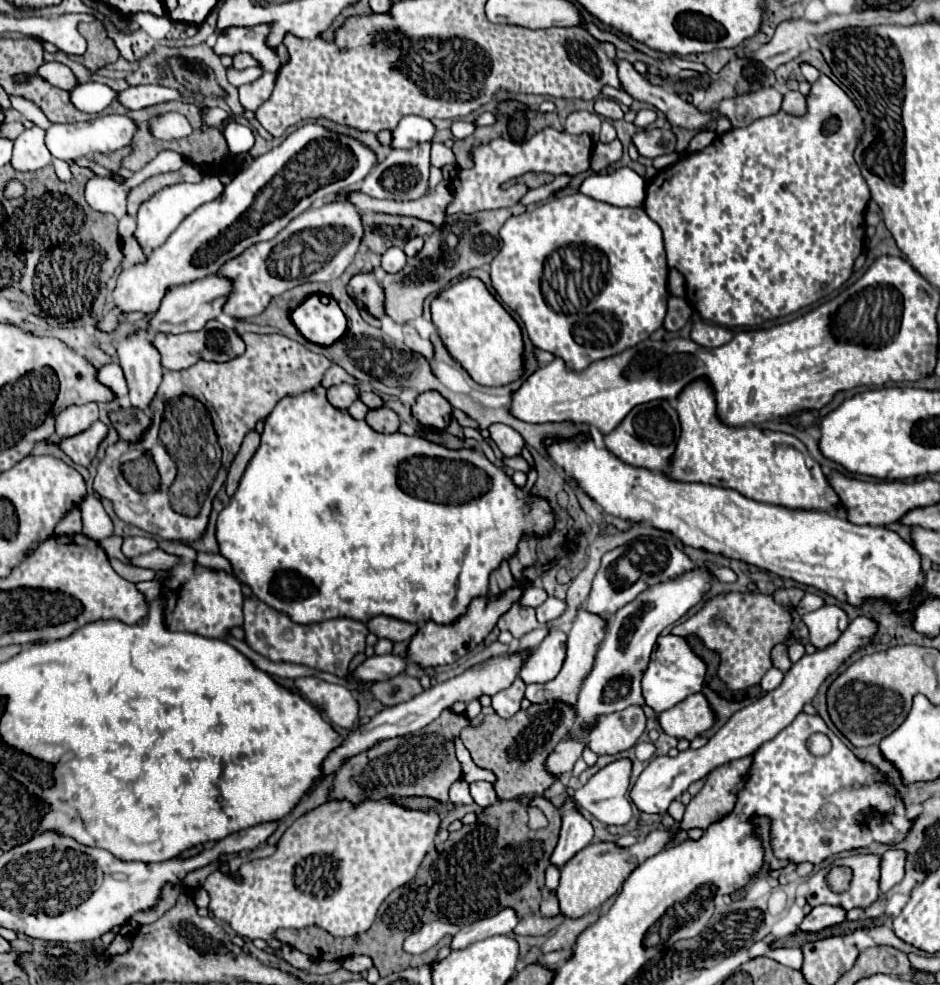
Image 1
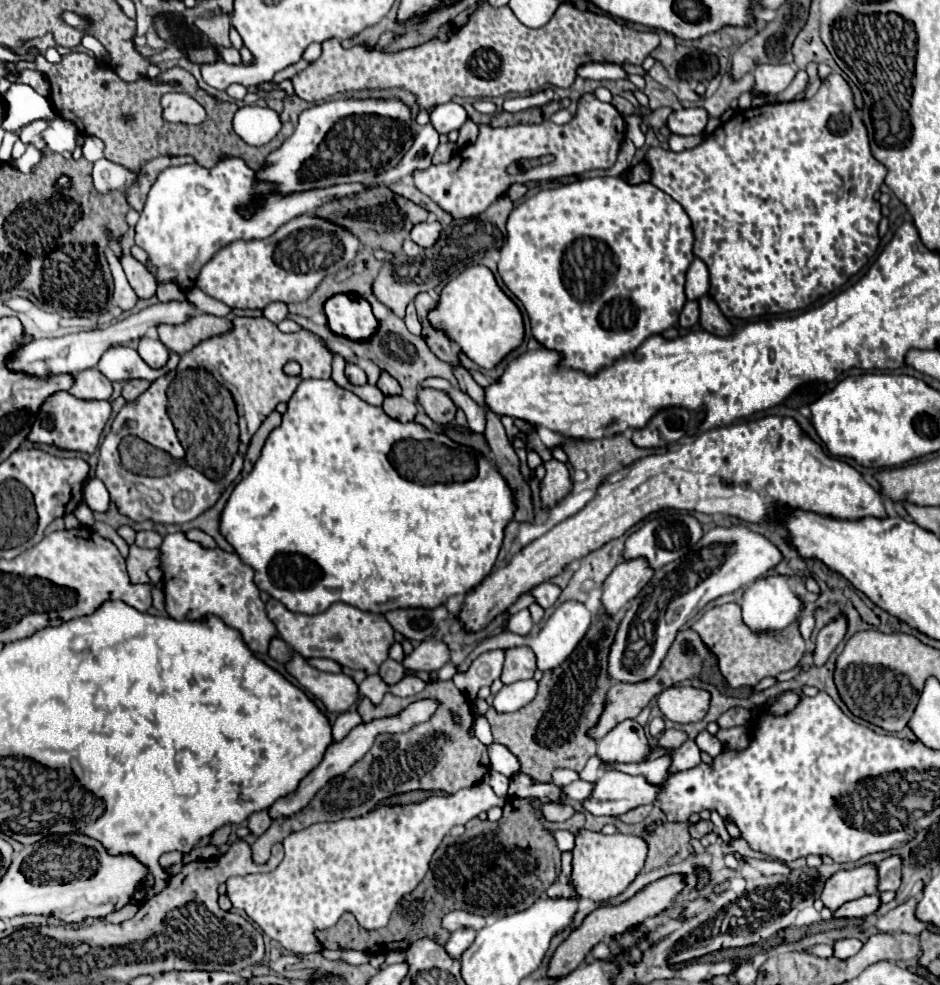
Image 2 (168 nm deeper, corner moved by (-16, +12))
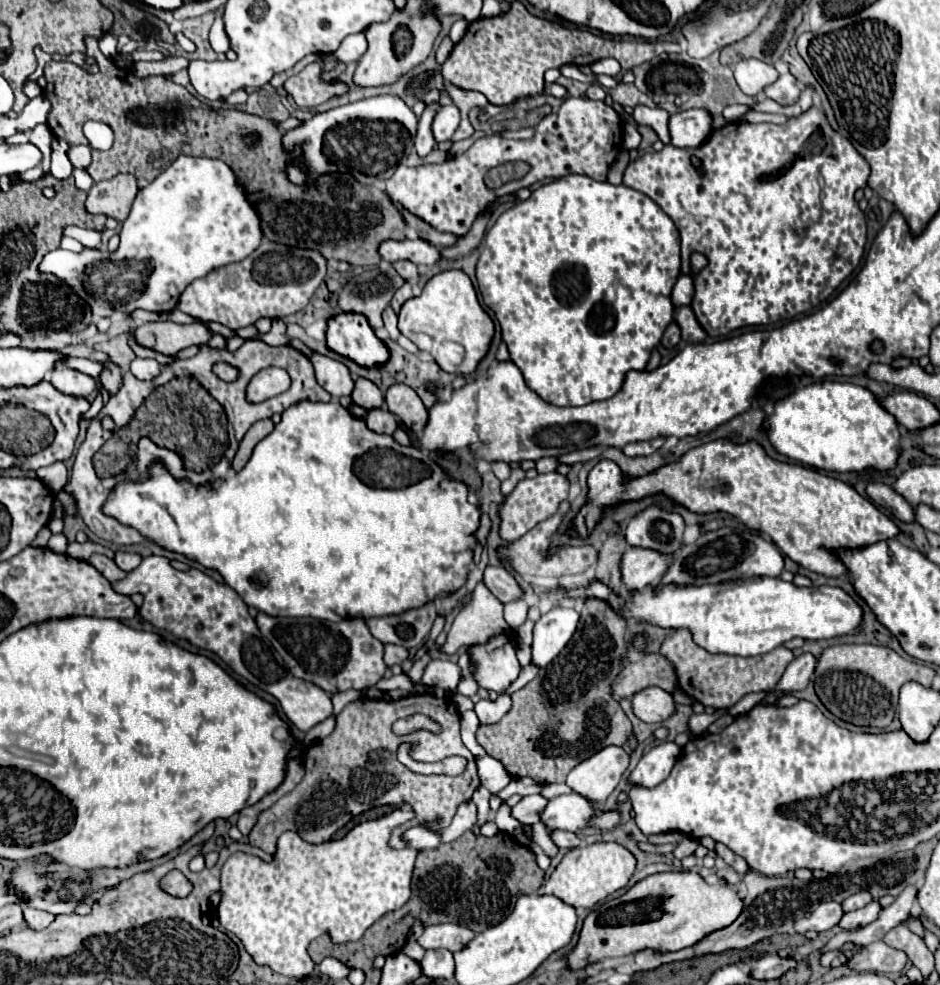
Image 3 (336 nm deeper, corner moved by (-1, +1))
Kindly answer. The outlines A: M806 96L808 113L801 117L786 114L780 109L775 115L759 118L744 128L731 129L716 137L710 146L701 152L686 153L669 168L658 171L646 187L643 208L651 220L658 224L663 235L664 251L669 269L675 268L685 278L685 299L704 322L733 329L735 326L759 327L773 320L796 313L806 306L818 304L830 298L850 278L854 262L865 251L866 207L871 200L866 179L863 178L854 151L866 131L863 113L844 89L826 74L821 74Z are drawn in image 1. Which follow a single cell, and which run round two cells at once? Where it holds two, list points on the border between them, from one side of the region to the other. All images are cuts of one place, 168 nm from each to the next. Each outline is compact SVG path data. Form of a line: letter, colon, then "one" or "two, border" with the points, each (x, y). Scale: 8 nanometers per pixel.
A: one

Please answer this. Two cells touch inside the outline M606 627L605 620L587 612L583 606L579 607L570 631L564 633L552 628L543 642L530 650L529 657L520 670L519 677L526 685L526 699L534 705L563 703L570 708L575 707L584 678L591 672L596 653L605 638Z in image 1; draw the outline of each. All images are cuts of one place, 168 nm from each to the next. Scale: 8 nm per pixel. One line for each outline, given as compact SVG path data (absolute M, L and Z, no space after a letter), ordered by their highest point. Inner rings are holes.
M585 606L579 607L571 630L567 632L567 650L562 669L558 676L545 684L527 684L525 697L532 704L563 703L570 708L575 707L578 692L584 682L584 678L591 672L596 658L596 653L605 638L607 623L600 617L587 612Z
M552 628L543 642L530 650L519 675L525 685L545 684L558 676L566 655L567 639L567 633Z

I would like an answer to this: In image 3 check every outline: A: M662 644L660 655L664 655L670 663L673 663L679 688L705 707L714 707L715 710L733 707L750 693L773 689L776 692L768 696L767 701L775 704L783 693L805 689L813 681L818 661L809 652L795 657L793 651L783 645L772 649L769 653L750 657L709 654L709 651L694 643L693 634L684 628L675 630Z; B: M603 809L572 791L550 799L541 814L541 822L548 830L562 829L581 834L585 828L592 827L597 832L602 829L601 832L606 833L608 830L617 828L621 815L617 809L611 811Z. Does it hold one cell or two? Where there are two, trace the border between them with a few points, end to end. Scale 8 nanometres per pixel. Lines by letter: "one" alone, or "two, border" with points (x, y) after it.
A: two, border (795, 657), (785, 667), (774, 688)
B: one

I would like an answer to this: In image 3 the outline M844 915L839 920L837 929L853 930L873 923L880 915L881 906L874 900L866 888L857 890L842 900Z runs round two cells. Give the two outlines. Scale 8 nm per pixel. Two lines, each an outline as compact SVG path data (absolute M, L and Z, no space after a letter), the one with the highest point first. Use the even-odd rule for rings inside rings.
M866 888L860 889L857 890L857 892L852 893L851 896L848 896L842 900L843 911L848 912L860 909L873 901L874 898L872 897L872 894L870 894Z
M874 900L865 907L856 909L854 911L844 912L843 917L839 920L837 929L839 930L853 930L859 929L859 927L865 927L869 923L873 923L880 915L881 911L880 903L878 900Z

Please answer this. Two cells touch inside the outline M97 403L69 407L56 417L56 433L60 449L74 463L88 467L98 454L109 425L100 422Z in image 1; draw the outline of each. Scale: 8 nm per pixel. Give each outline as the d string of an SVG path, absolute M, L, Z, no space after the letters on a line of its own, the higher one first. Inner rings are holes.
M97 403L83 404L83 406L69 407L56 417L55 437L59 441L80 435L99 419Z
M96 421L88 431L80 435L58 441L60 449L73 460L74 463L88 467L98 454L100 443L108 434L109 425Z

